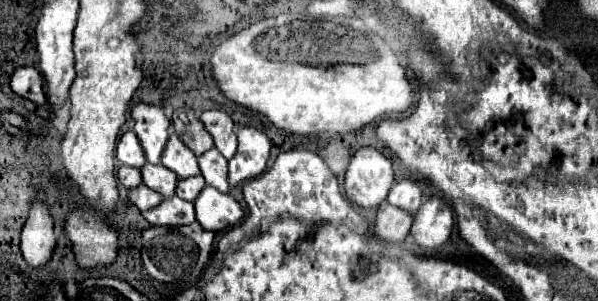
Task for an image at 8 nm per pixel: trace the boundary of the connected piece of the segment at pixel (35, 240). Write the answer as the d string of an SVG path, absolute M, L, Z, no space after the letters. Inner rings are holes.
M35 203L29 209L29 219L21 231L21 251L31 267L41 267L49 261L55 249L55 231L49 209Z

